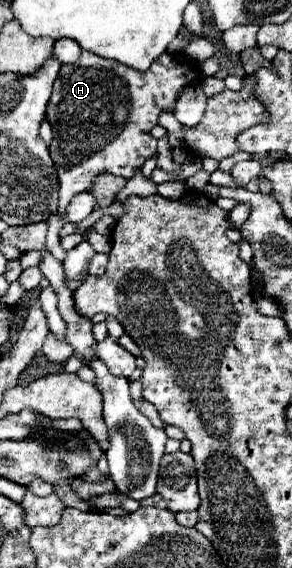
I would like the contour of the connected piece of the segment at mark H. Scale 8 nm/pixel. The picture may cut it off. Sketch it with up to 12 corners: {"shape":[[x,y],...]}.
{"shape":[[83,51],[47,105],[65,217],[97,175],[129,179],[159,111],[199,79]]}

